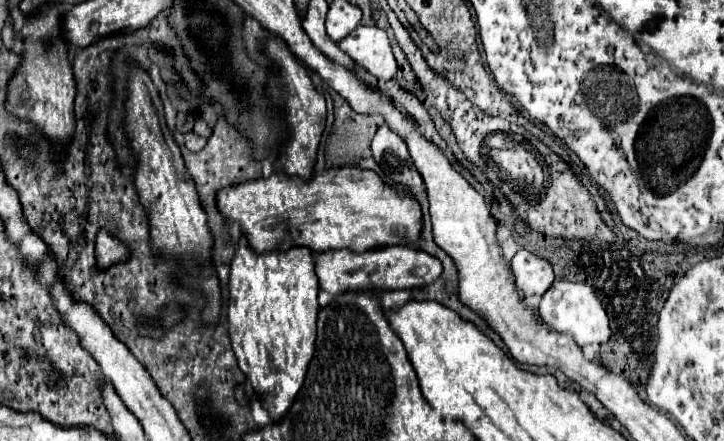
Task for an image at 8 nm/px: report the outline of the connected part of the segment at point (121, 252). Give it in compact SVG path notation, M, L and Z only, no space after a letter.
M103 230L103 232L99 232L99 236L95 240L95 256L97 256L101 268L109 268L111 264L125 260L129 256L129 250L117 238L111 238L107 234L107 230Z

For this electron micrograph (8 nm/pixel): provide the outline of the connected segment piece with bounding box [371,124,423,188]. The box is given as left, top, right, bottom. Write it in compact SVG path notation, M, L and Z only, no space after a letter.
M387 124L379 126L373 142L371 142L371 152L373 158L377 160L377 164L381 166L383 174L401 186L413 188L413 186L421 186L421 174L417 172L407 144L405 140L401 140L401 136L397 132L393 132Z

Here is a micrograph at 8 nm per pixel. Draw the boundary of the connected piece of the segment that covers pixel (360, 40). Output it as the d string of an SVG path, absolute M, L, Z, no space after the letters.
M377 26L355 28L339 42L339 48L379 80L391 80L397 72L397 62L391 52L389 38L385 30Z

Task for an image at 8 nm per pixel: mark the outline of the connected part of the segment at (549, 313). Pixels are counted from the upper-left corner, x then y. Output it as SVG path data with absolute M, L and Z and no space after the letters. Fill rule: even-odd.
M561 280L553 282L539 302L539 316L555 332L569 332L575 344L579 346L605 344L611 338L607 312L601 306L599 298L595 296L593 288L587 284L573 284L573 282L561 282Z

